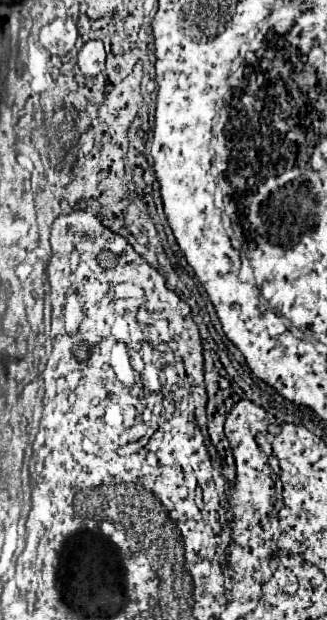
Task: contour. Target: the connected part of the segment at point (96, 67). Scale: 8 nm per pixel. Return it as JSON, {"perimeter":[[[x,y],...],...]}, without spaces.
{"perimeter":[[[89,40],[79,50],[79,68],[85,76],[97,76],[105,70],[105,48],[101,40]]]}

